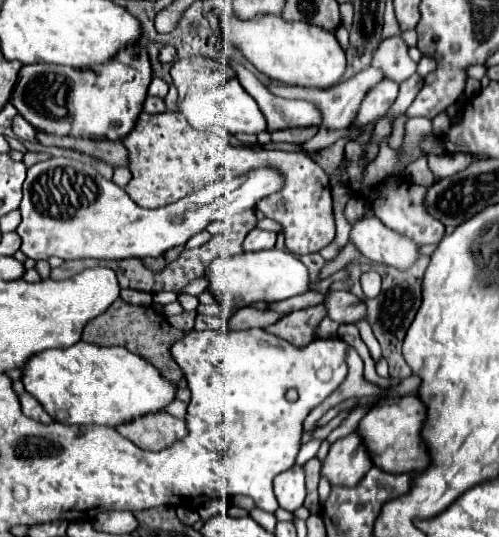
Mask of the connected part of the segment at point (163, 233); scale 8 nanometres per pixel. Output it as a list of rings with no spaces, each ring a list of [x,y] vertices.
[[[50,158],[28,168],[20,204],[22,222],[16,228],[22,238],[20,250],[32,260],[48,260],[50,256],[62,260],[156,258],[174,246],[184,246],[194,234],[206,230],[208,224],[230,220],[234,214],[252,210],[258,200],[276,192],[280,180],[276,170],[260,168],[234,180],[202,188],[192,194],[192,202],[190,198],[182,198],[180,202],[148,210],[140,208],[124,188],[96,174],[92,166],[70,158]]]

